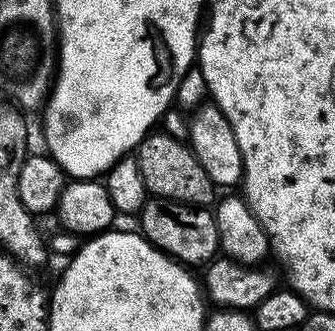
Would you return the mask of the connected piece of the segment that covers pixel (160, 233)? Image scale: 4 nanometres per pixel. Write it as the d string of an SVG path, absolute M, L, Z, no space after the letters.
M152 196L139 210L137 220L142 236L146 237L156 249L178 261L180 265L203 267L214 261L220 252L217 223L210 208L183 205L179 201Z

